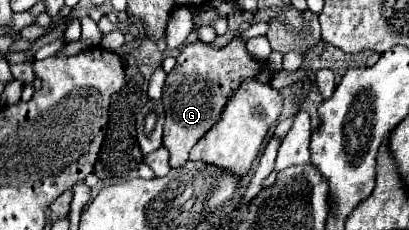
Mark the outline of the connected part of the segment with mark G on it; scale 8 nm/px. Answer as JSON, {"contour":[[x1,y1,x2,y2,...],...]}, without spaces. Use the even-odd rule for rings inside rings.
{"contour":[[236,36,224,48,212,48,210,44,204,44,200,40,184,46,180,56,176,58,176,66,166,76,166,84,162,88,162,104,166,110,164,146,170,152,172,168,180,168,188,162,188,154,194,144,218,122,218,116,222,116,222,108,228,104,230,96,244,80,270,84,268,62,250,56,244,38]]}

